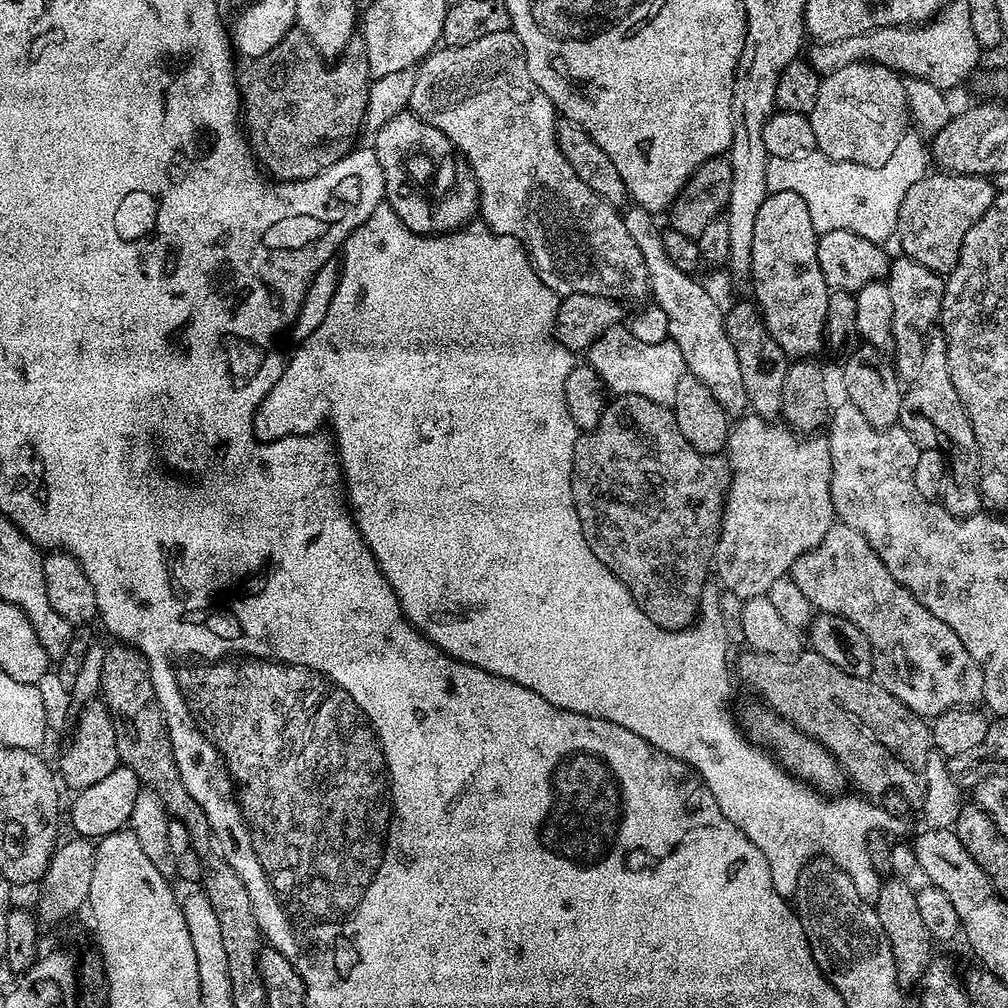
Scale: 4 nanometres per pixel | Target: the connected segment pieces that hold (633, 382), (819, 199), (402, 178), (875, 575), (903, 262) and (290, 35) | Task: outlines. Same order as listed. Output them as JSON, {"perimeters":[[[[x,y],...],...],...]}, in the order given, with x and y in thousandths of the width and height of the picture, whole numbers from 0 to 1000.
{"perimeters":[[[[618,320],[599,328],[582,346],[582,353],[584,362],[608,392],[635,393],[663,404],[669,399],[674,376],[682,368],[677,349],[668,337],[662,335],[651,341],[635,339]]],[[[901,129],[883,158],[870,167],[851,165],[843,161],[824,159],[813,149],[800,153],[800,157],[772,157],[763,155],[760,161],[760,185],[763,190],[784,188],[800,200],[804,220],[813,232],[823,228],[843,228],[863,240],[876,243],[877,238],[889,234],[891,208],[904,185],[920,174],[921,147],[916,134]]],[[[402,109],[376,127],[371,139],[375,165],[379,165],[381,174],[383,200],[407,229],[417,234],[443,232],[461,225],[473,213],[476,189],[468,166],[438,129]]],[[[826,519],[813,542],[790,555],[784,570],[788,577],[792,577],[796,589],[804,593],[810,607],[837,611],[859,629],[865,646],[868,674],[903,704],[918,712],[928,712],[943,702],[959,702],[975,695],[974,665],[970,657],[962,653],[962,645],[954,641],[954,633],[950,633],[935,613],[927,613],[927,609],[923,609],[923,605],[919,605],[919,601],[899,585],[899,581],[889,576],[887,569],[875,562],[875,554],[867,550],[866,543],[846,523]]],[[[900,256],[886,257],[882,263],[879,281],[886,297],[887,319],[885,320],[885,345],[889,372],[900,379],[911,375],[911,363],[915,363],[915,351],[919,334],[926,328],[933,315],[937,295],[937,278],[919,264]]],[[[291,30],[282,35],[272,50],[243,63],[241,67],[236,75],[240,126],[250,145],[251,155],[269,178],[277,181],[312,177],[327,165],[336,163],[338,157],[349,150],[354,142],[353,134],[361,127],[365,84],[369,79],[359,35],[350,36],[343,50],[326,62],[317,55],[302,31]]]]}

